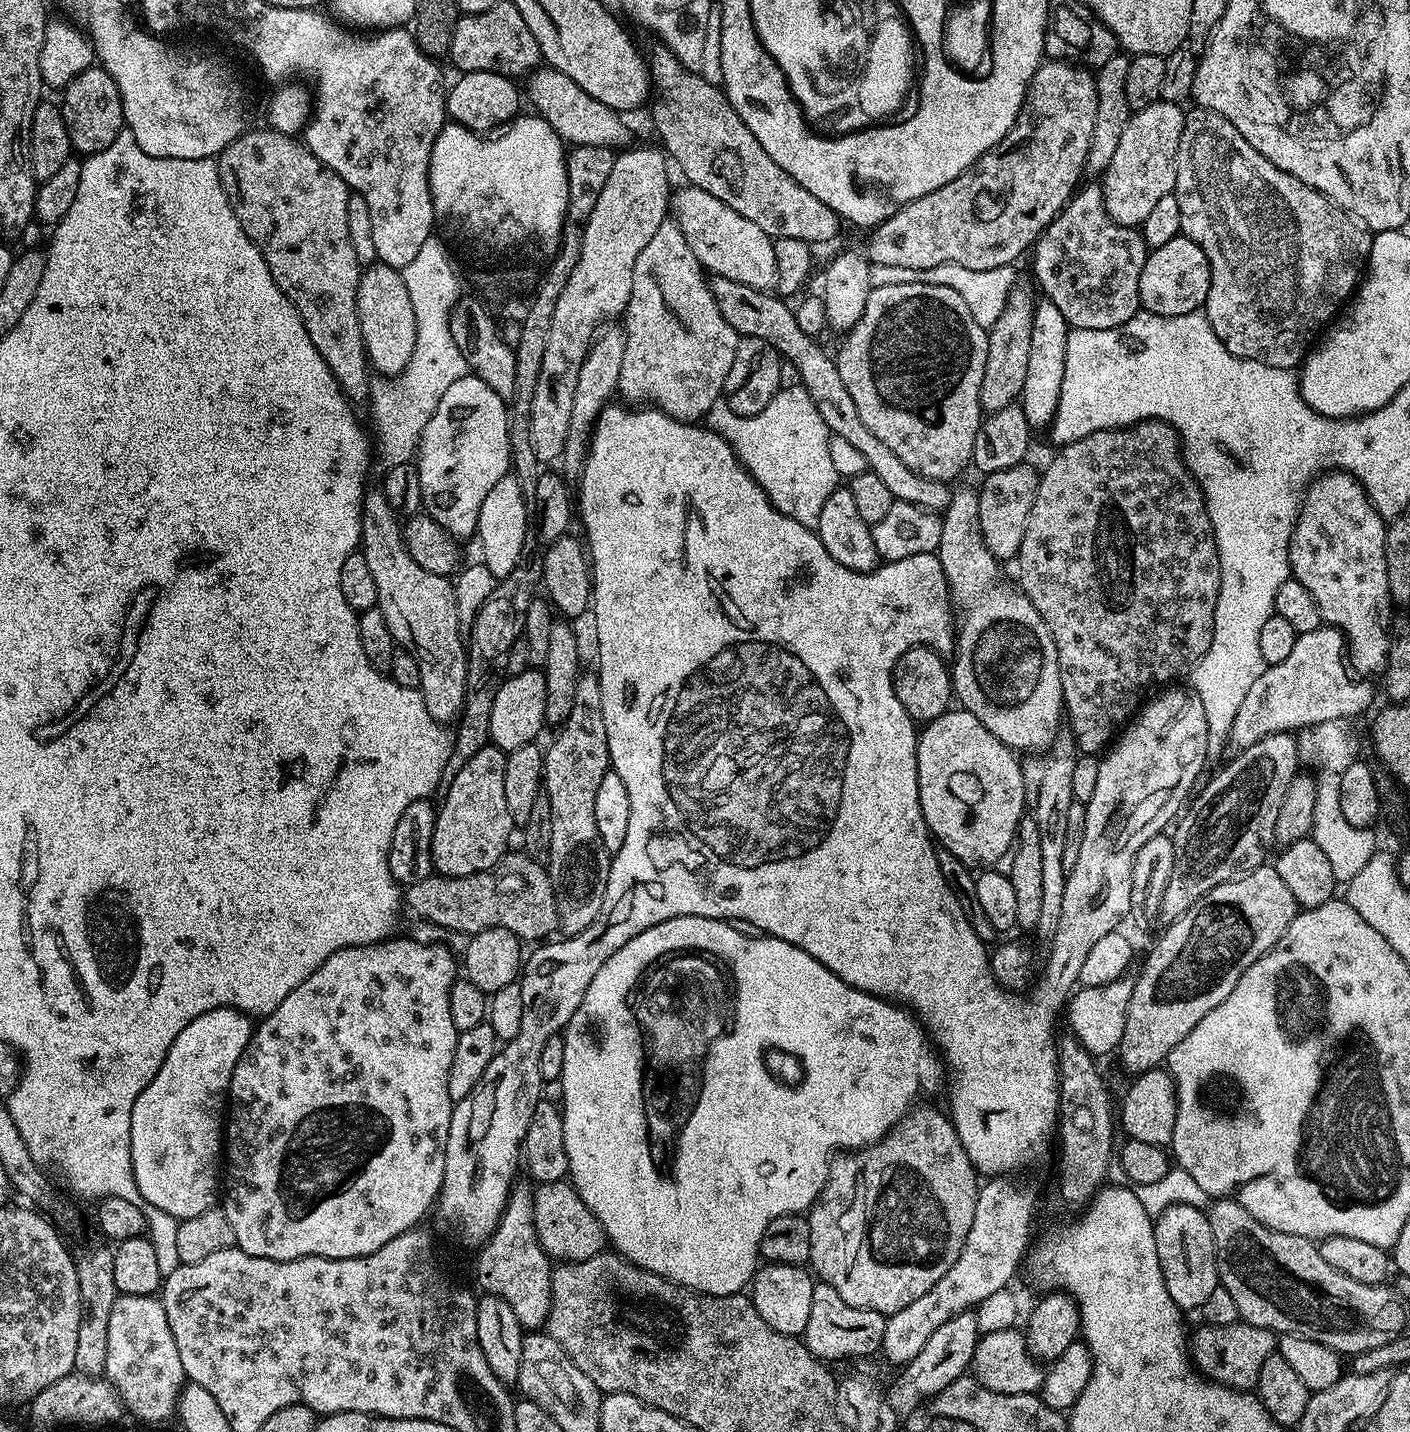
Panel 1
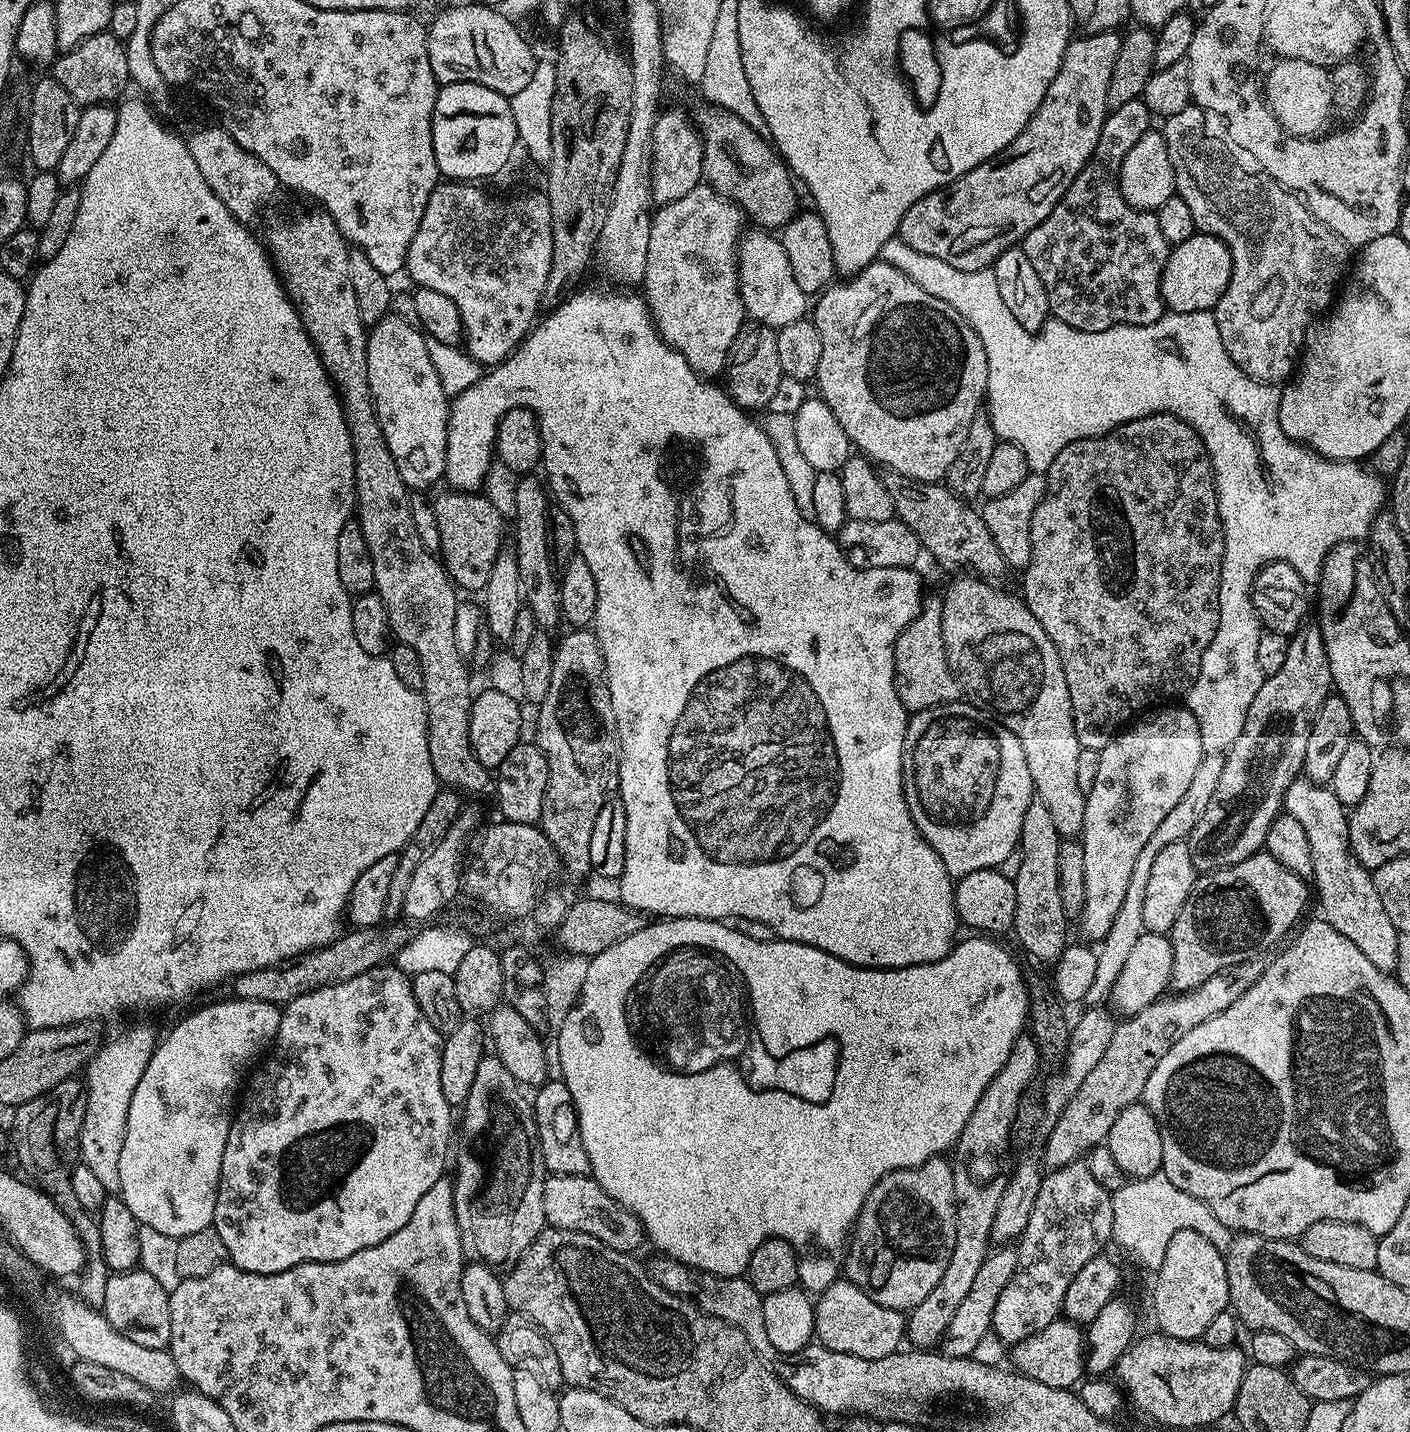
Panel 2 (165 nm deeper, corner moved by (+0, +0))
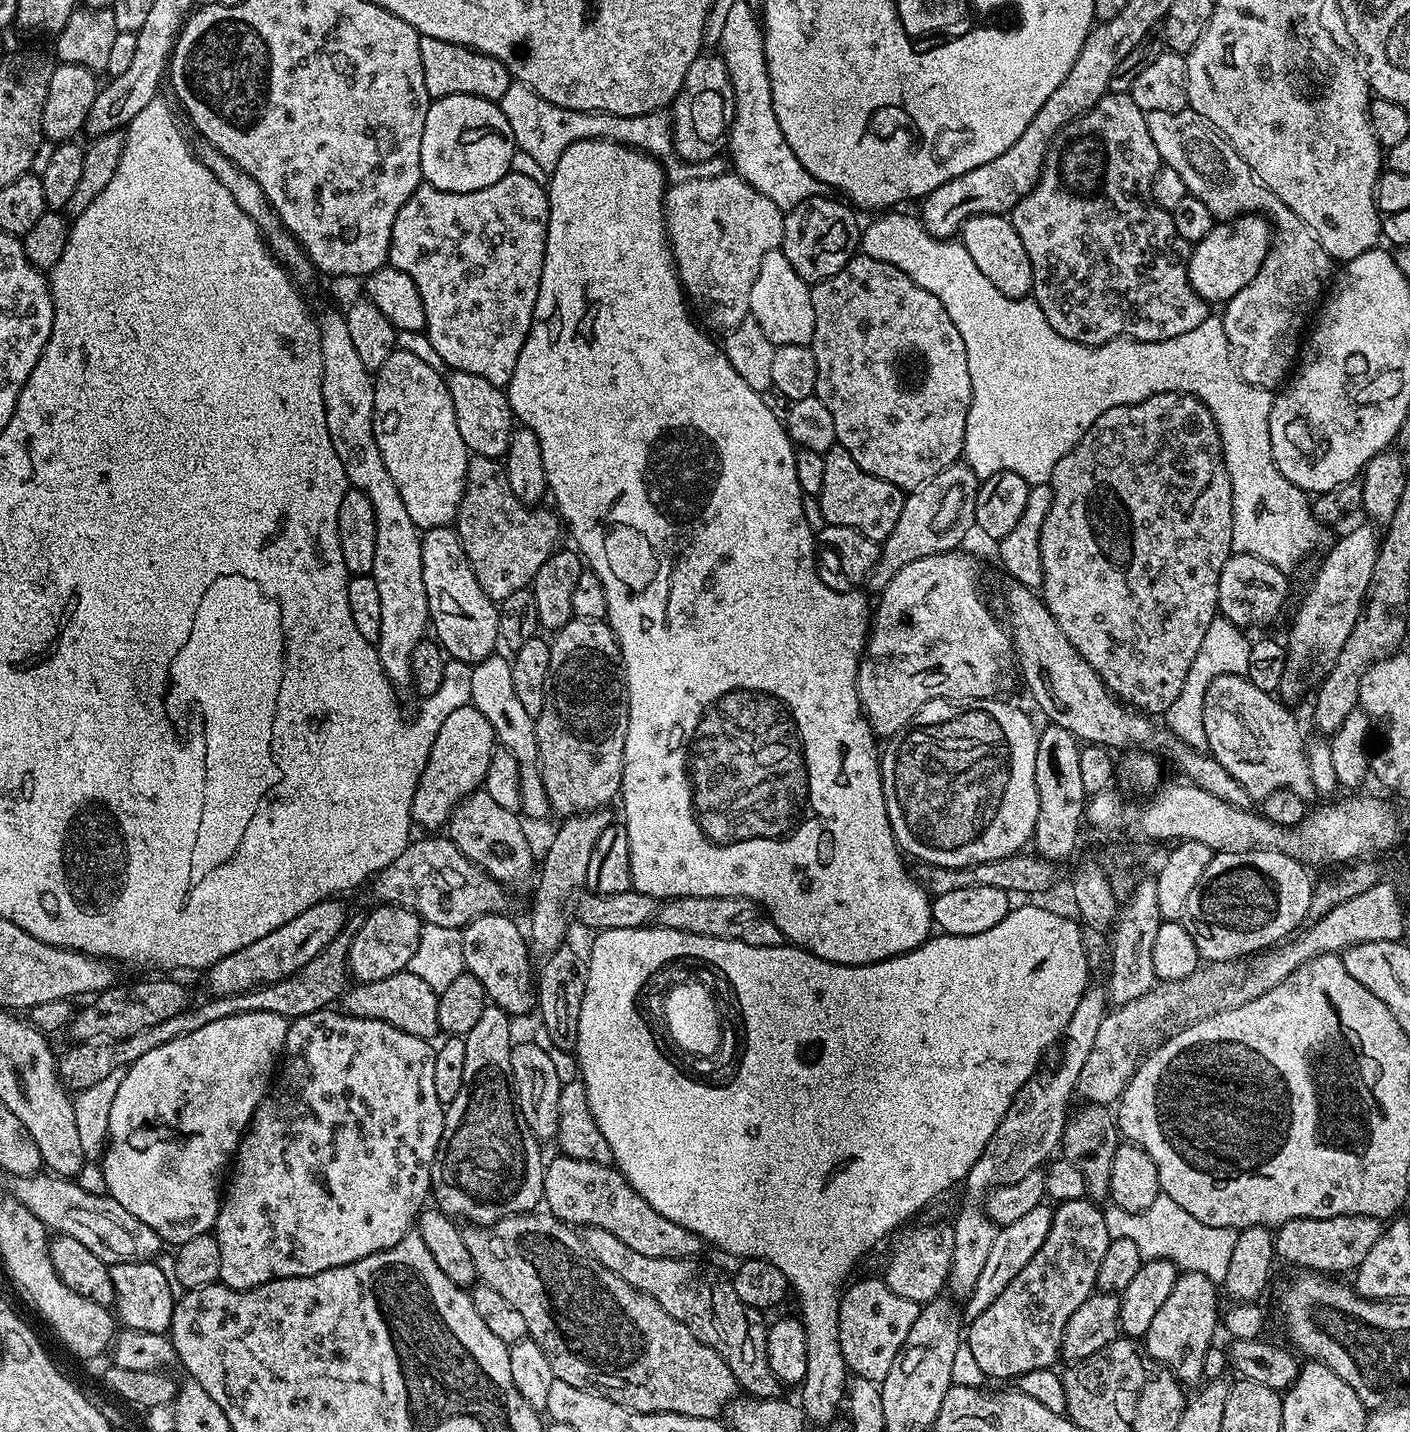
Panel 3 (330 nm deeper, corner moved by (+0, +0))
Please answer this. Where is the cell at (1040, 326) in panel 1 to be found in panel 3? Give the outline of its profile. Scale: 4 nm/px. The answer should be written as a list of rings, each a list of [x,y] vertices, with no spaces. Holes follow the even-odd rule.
[[[982,214],[972,216],[964,223],[962,243],[974,258],[974,266],[990,278],[990,286],[1011,300],[1025,299],[1032,290],[1032,267],[1030,254],[1026,254],[1026,246],[1022,246],[1022,238],[1018,238],[1018,230],[1014,230],[1011,219],[1007,215],[991,216]]]

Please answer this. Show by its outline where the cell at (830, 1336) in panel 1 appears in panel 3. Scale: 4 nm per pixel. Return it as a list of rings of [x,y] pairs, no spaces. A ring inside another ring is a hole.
[[[880,1278],[851,1284],[843,1289],[838,1310],[838,1342],[842,1346],[842,1358],[853,1377],[878,1386],[886,1374],[890,1374],[890,1366],[894,1366],[894,1358],[898,1358],[898,1350],[902,1350],[902,1342],[906,1342],[906,1334],[910,1334],[910,1326],[914,1326],[921,1305],[910,1302],[910,1298],[902,1298],[902,1294],[894,1294],[894,1290]]]

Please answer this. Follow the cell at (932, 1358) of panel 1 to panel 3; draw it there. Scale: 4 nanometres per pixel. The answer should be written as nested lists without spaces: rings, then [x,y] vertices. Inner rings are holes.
[[[1047,1203],[1034,1206],[1034,1210],[1029,1210],[1023,1218],[1017,1218],[997,1231],[994,1247],[991,1248],[986,1262],[982,1265],[982,1274],[978,1274],[978,1283],[967,1300],[963,1301],[965,1321],[971,1322],[974,1318],[978,1318],[978,1314],[982,1314],[982,1310],[986,1310],[998,1298],[998,1294],[1002,1294],[1002,1290],[1006,1290],[1006,1286],[1014,1282],[1014,1277],[1022,1271],[1022,1266],[1026,1266],[1030,1258],[1034,1258],[1038,1246],[1046,1242],[1046,1234],[1050,1232],[1053,1213],[1053,1209],[1048,1207]]]

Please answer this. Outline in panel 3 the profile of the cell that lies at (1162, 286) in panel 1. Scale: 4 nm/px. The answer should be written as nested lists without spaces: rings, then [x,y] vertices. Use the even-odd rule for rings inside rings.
[[[1241,214],[1235,216],[1231,222],[1217,222],[1210,230],[1210,234],[1206,234],[1206,238],[1202,238],[1194,245],[1192,256],[1188,259],[1188,277],[1193,290],[1212,306],[1232,300],[1234,294],[1238,294],[1238,290],[1242,290],[1242,286],[1249,284],[1254,274],[1258,274],[1272,245],[1272,234],[1267,219],[1260,214]]]

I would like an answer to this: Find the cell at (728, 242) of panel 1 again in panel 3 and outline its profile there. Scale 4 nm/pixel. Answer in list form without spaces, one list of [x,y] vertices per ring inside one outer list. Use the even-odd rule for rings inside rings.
[[[779,250],[768,252],[762,258],[762,266],[758,266],[758,278],[754,278],[754,286],[750,290],[751,319],[762,326],[766,338],[774,345],[806,344],[811,345],[814,334],[814,306],[810,286],[786,262],[786,254]]]

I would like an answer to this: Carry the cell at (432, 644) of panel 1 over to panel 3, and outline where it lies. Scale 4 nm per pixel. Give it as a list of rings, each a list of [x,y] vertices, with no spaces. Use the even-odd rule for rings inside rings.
[[[483,790],[471,792],[465,800],[460,801],[453,810],[451,816],[448,817],[446,825],[446,836],[454,842],[454,846],[462,855],[464,855],[471,864],[475,864],[477,868],[481,868],[487,876],[498,883],[504,885],[505,889],[520,888],[528,879],[531,881],[534,876],[534,864],[532,868],[532,844],[528,841],[528,836],[524,833],[524,828],[520,825],[521,817],[510,810],[502,810],[502,806],[498,806],[498,802],[494,802],[494,798],[490,798],[490,794],[486,794]]]

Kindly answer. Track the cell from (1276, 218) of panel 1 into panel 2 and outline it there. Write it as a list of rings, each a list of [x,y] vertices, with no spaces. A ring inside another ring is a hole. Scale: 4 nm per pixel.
[[[1193,102],[1163,121],[1164,141],[1174,166],[1175,195],[1190,206],[1197,229],[1218,237],[1232,255],[1230,282],[1214,309],[1226,354],[1250,378],[1280,386],[1297,367],[1306,330],[1333,307],[1336,287],[1340,279],[1341,284],[1345,279],[1344,267],[1348,264],[1350,248],[1308,209],[1297,193],[1289,192],[1267,174],[1243,174],[1228,154],[1225,139],[1204,138],[1208,120],[1209,113]]]

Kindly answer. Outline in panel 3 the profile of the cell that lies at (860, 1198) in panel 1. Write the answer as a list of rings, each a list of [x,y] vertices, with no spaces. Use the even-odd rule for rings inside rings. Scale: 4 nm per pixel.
[[[920,1224],[917,1228],[907,1228],[895,1237],[892,1257],[884,1268],[882,1279],[894,1294],[902,1294],[902,1298],[910,1298],[910,1302],[923,1306],[937,1299],[948,1283],[948,1271],[954,1258],[952,1224]]]

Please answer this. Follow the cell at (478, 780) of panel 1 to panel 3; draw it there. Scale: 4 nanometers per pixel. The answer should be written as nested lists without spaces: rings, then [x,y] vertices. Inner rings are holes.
[[[377,903],[375,907],[376,909],[361,922],[360,929],[355,929],[348,955],[348,970],[351,979],[362,984],[378,982],[382,978],[390,978],[390,974],[405,971],[410,958],[414,958],[414,950],[418,950],[418,942],[420,941],[422,921],[415,912],[411,912],[408,908],[400,908],[396,904]]]

